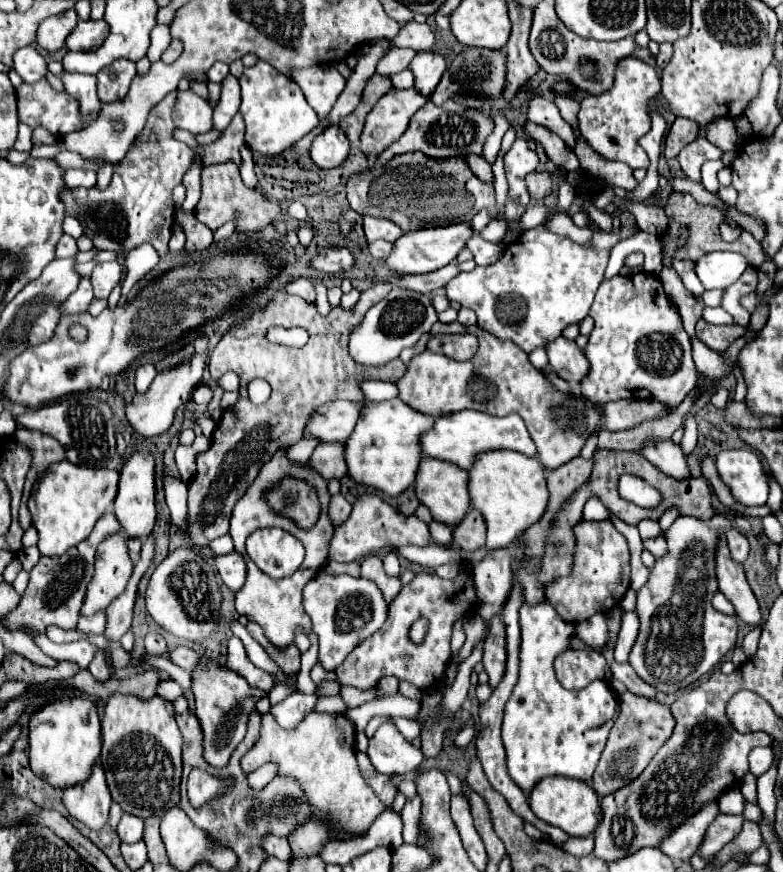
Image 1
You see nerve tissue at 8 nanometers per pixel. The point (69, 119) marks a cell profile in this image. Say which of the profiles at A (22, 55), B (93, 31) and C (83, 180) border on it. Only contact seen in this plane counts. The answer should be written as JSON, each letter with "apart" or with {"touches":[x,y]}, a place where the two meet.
{"A":{"touches":[35,82]},"B":"apart","C":"apart"}

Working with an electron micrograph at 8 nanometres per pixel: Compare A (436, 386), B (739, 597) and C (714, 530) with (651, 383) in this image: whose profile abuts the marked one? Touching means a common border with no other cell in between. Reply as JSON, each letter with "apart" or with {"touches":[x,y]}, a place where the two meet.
{"A":{"touches":[584,399]},"B":"apart","C":"apart"}

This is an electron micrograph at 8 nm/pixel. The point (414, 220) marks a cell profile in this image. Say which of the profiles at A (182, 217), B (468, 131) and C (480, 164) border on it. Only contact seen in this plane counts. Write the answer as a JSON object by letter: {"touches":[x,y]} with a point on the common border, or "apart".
{"A":"apart","B":{"touches":[420,152]},"C":{"touches":[474,174]}}

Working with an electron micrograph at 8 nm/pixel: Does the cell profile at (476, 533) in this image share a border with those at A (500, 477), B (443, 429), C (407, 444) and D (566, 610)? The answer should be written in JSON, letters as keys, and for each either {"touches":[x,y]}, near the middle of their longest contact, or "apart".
{"A":{"touches":[485,532]},"B":"apart","C":"apart","D":"apart"}

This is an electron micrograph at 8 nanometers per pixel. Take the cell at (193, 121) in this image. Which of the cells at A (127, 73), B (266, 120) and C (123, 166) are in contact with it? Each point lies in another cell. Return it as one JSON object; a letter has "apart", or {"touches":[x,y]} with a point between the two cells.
{"A":"apart","B":"apart","C":{"touches":[174,109]}}

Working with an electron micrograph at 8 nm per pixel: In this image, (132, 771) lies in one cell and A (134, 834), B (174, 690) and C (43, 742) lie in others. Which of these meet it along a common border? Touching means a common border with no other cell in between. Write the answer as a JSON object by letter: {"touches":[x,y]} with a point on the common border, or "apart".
{"A":{"touches":[134,815]},"B":{"touches":[164,697]},"C":{"touches":[101,737]}}

